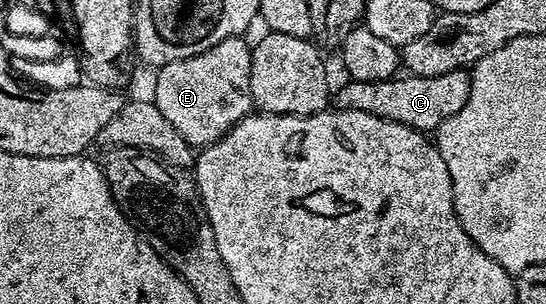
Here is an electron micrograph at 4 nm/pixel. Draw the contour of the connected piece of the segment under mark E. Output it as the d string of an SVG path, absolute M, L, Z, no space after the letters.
M243 36L222 39L202 55L178 59L155 70L158 111L170 119L178 135L193 147L212 145L226 135L244 117L253 112L250 95L250 59L252 50Z

